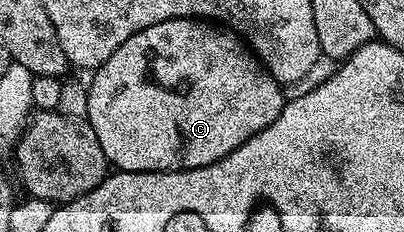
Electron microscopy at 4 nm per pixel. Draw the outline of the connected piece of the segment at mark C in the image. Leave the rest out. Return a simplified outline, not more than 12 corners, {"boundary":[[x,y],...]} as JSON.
{"boundary":[[159,21],[96,68],[118,171],[235,153],[287,102],[236,34]]}

